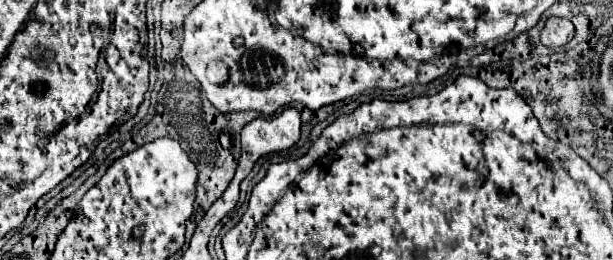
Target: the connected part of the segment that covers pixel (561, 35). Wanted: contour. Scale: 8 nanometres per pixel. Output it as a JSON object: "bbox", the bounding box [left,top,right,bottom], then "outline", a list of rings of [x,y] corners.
{"bbox":[541,18,575,46],"outline":[[[549,18],[541,30],[543,46],[565,46],[575,36],[575,26],[567,18]]]}

